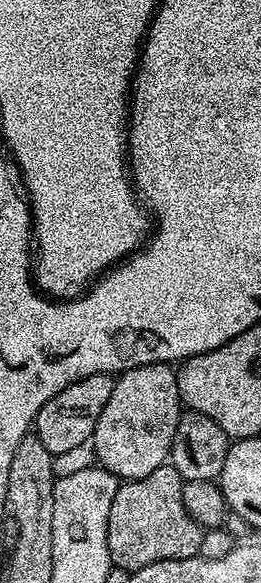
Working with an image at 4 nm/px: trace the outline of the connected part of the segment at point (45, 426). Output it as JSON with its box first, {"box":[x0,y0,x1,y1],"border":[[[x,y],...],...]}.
{"box":[33,373,115,455],"border":[[[98,373],[85,375],[85,379],[77,379],[77,383],[69,383],[65,391],[53,395],[53,399],[41,407],[33,426],[34,436],[45,443],[45,451],[54,455],[88,444],[95,434],[97,419],[101,419],[101,410],[105,408],[105,403],[109,403],[109,395],[113,395],[114,386],[115,377],[112,374]]]}

